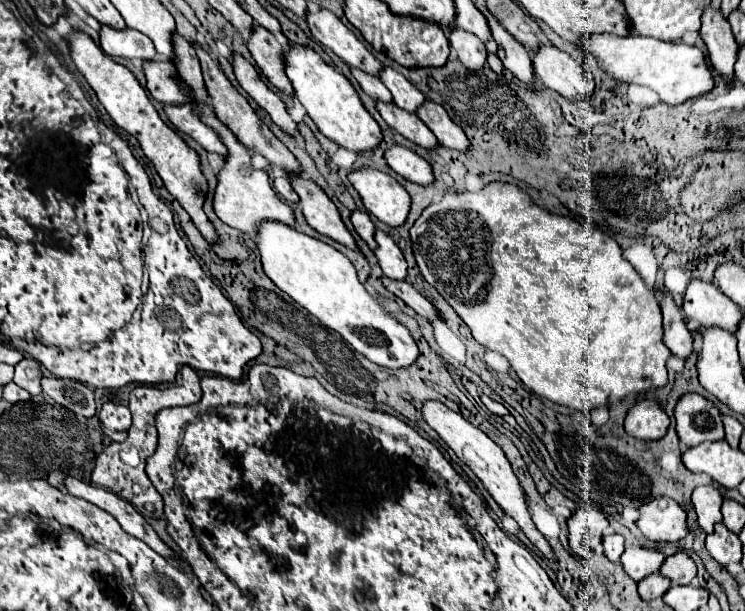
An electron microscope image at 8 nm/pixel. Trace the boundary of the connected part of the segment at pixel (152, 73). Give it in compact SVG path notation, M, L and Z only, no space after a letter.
M149 60L149 62L143 62L143 72L145 72L145 78L147 78L147 90L151 92L151 96L163 104L185 104L187 98L185 94L179 90L177 82L173 80L175 76L175 66L171 62L165 62L165 60Z

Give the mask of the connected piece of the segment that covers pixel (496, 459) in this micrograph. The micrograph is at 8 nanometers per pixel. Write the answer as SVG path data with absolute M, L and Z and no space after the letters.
M427 400L423 402L423 420L439 434L439 438L457 454L459 460L463 460L471 470L473 474L483 482L483 486L487 488L487 492L495 498L495 502L519 524L519 528L525 532L525 536L541 550L543 556L555 560L547 540L543 538L543 534L535 528L529 512L527 512L527 506L525 506L525 498L523 498L523 490L519 486L519 480L515 478L513 470L511 470L511 464L507 462L503 450L485 434L481 432L479 428L475 428L471 422L467 422L463 416L459 416L457 412L449 410L445 404L437 402L437 400Z

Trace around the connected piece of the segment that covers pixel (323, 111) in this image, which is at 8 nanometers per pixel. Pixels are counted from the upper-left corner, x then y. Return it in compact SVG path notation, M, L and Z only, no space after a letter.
M291 46L291 50L285 54L285 72L295 88L297 100L303 104L323 136L355 154L375 150L381 144L381 128L365 110L351 82L333 66L327 66L315 50L307 46Z

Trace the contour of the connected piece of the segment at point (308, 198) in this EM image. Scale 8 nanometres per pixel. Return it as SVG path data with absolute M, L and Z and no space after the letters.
M291 178L291 184L301 198L299 204L303 208L303 216L313 230L329 236L331 240L343 244L345 248L357 254L363 254L355 244L351 232L345 228L337 206L327 198L327 194L315 182L311 182L309 178Z

